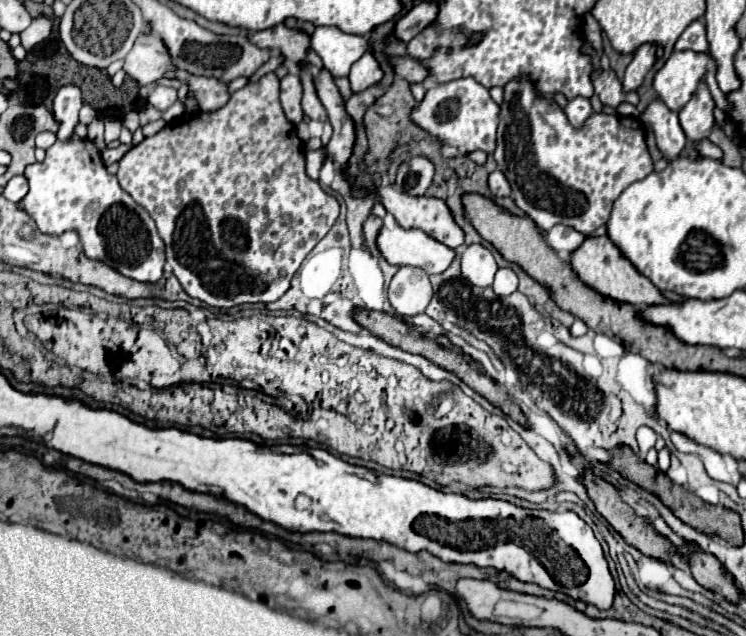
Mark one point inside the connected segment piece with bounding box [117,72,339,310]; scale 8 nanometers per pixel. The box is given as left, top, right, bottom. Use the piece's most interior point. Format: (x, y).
(227, 189)

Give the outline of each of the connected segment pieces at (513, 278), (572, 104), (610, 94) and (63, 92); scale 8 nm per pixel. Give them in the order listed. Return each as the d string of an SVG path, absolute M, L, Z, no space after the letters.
M499 268L495 274L493 290L497 296L509 296L517 290L517 274L511 268Z
M577 96L577 98L567 102L563 112L565 112L567 120L577 128L577 126L581 126L589 118L589 114L593 114L593 108L591 108L591 102L587 98Z
M593 70L591 80L593 80L593 86L595 86L599 100L611 108L617 108L623 102L633 104L633 106L639 102L637 92L625 92L623 90L615 70Z
M63 86L57 92L57 96L53 100L53 114L55 114L55 120L59 122L59 130L57 130L59 140L67 140L73 136L73 128L79 122L81 106L83 106L81 88Z

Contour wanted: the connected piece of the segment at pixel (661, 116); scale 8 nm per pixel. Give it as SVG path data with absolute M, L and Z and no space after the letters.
M655 98L653 102L649 102L649 106L641 112L639 120L643 122L643 126L653 130L657 148L663 152L667 160L673 160L683 152L687 138L681 132L677 112L667 108L667 104L661 98Z

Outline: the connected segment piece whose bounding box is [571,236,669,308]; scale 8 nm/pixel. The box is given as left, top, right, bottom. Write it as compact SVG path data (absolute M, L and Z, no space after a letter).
M599 236L599 238L587 238L585 244L581 244L581 248L577 248L577 252L573 252L573 260L571 266L575 270L575 274L593 290L601 292L607 298L613 298L617 302L627 302L633 304L637 308L647 308L647 306L659 306L659 304L669 304L669 300L661 294L661 290L647 280L645 276L641 276L631 264L629 260L625 260L621 256L621 252L617 252L617 246L607 238L607 236Z

